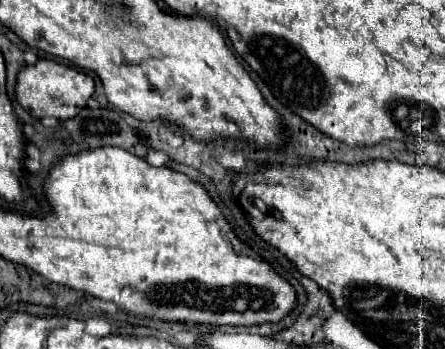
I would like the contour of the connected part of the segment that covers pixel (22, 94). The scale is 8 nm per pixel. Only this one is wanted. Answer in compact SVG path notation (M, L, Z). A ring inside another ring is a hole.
M38 60L36 66L24 66L18 74L16 98L34 118L52 116L58 120L70 120L78 116L94 94L94 78L82 70L64 66L54 60Z

